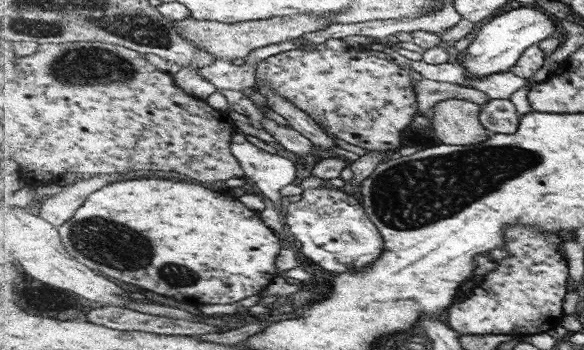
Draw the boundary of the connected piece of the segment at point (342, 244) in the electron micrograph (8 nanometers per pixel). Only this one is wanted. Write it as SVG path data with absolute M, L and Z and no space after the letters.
M306 189L299 201L286 203L283 216L294 240L300 241L303 255L330 272L362 270L384 251L382 234L366 216L362 204L339 189Z

